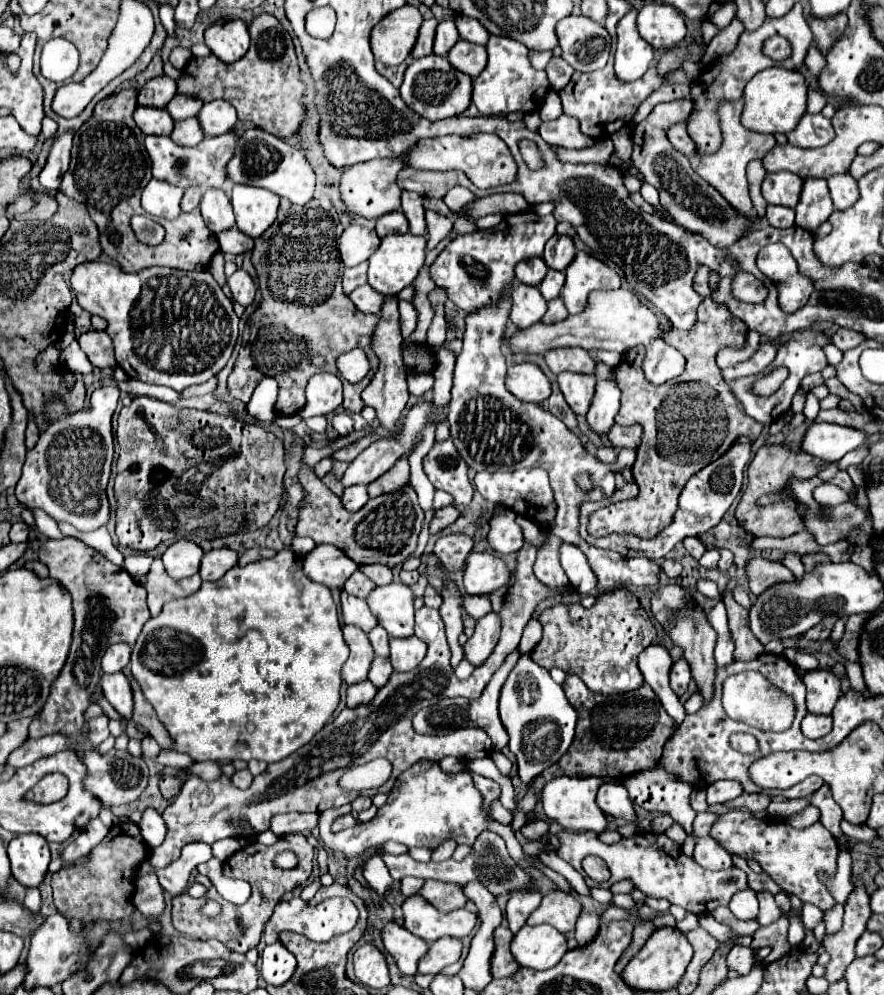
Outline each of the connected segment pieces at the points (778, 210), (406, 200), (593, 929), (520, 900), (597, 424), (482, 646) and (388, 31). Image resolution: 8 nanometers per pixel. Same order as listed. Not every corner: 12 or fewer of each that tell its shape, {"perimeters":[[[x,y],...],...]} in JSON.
{"perimeters":[[[767,205],[769,225],[787,229],[795,225],[795,211]],[[403,191],[401,211],[409,233],[425,235],[423,197]],[[581,911],[575,927],[579,945],[597,935],[599,915]],[[515,891],[505,915],[517,933],[539,907],[539,891]],[[597,363],[595,395],[587,421],[607,433],[619,411],[621,391],[613,367]],[[495,611],[477,621],[463,645],[465,659],[479,667],[499,641]],[[403,5],[371,31],[371,49],[385,65],[403,63],[423,17]]]}

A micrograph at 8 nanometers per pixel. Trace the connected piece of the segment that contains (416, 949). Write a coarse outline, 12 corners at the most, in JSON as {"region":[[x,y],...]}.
{"region":[[399,923],[383,927],[383,943],[403,975],[415,975],[429,945]]}

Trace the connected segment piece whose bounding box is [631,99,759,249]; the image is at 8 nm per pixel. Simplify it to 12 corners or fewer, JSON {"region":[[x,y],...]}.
{"region":[[691,99],[633,127],[633,165],[673,223],[727,249],[757,227],[691,169],[667,129]]}

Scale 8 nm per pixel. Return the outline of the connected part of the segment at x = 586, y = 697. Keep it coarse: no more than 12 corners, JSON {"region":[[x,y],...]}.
{"region":[[647,683],[563,691],[575,741],[517,803],[533,811],[557,775],[623,779],[655,767],[673,719]]}

